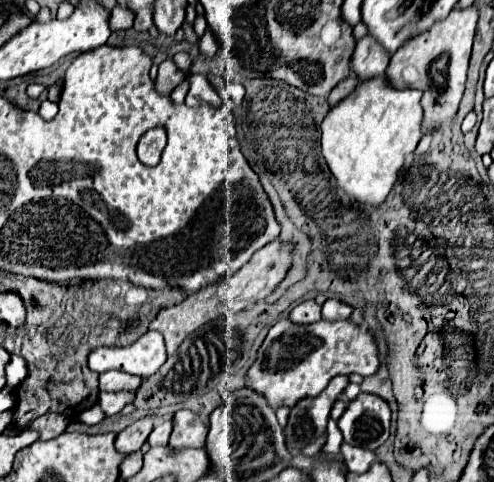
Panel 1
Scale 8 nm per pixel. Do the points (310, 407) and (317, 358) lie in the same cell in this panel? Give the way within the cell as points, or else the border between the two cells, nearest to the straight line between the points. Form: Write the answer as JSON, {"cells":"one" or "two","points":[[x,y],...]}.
{"cells":"two","points":[[290,409],[305,398],[316,398],[323,390],[327,389],[329,382],[333,378],[340,375],[349,377]]}

